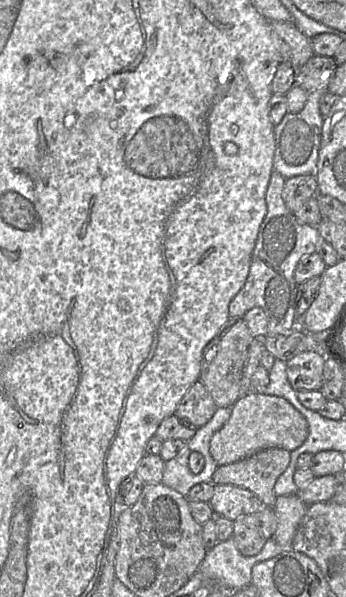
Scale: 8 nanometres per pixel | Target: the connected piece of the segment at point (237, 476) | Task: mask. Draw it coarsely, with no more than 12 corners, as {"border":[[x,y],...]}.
{"border":[[266,449],[218,466],[213,485],[253,492],[273,507],[290,452]]}

